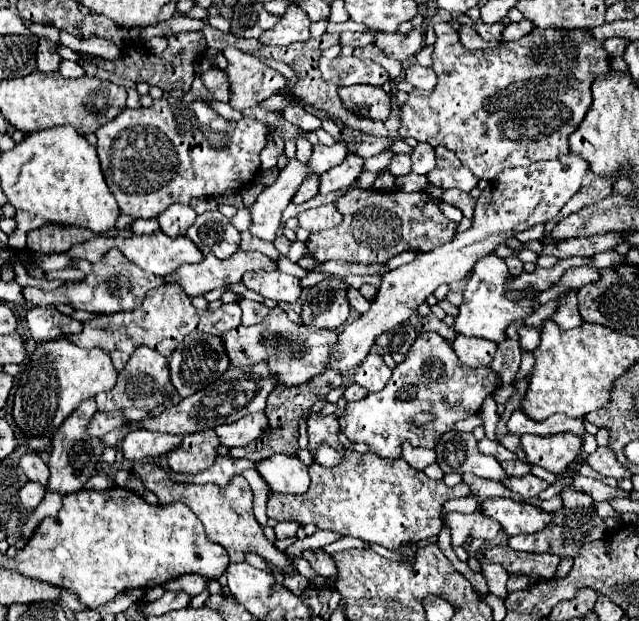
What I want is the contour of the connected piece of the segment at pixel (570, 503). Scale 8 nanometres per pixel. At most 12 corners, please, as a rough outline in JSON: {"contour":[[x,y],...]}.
{"contour":[[573,489],[553,527],[509,537],[517,551],[575,557],[603,539],[593,499]]}

